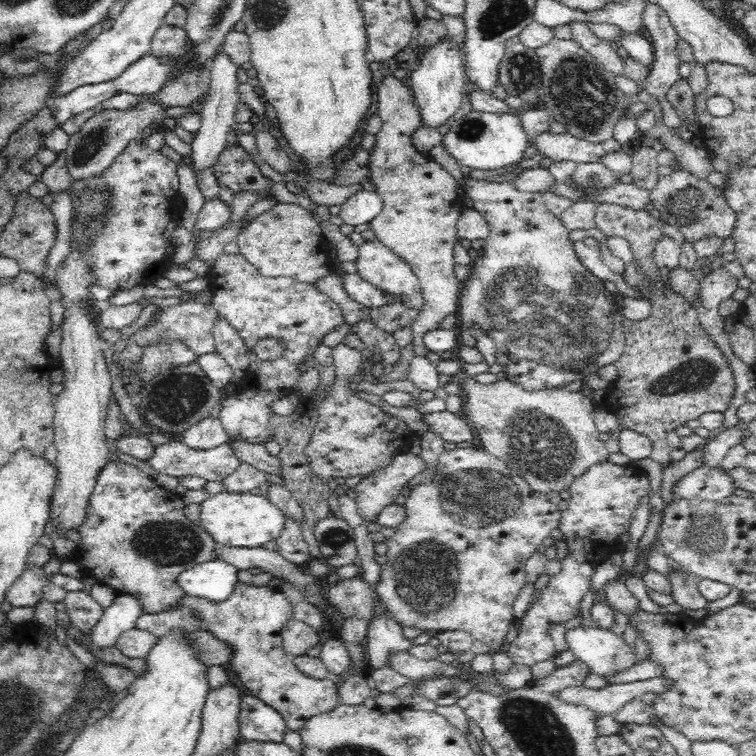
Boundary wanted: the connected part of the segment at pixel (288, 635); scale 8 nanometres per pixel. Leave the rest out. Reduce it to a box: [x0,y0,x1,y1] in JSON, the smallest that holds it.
[282,619,320,658]

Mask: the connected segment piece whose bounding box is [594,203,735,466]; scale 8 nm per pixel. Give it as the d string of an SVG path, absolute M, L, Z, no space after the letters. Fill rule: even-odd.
M600 203L596 206L595 227L604 236L619 236L629 242L639 272L643 276L643 284L649 288L649 301L652 303L652 312L648 318L639 320L635 324L622 324L625 346L622 356L614 362L618 370L617 379L606 389L606 398L599 406L612 413L622 429L648 436L652 441L650 459L660 465L668 466L672 463L670 455L673 449L666 442L667 434L675 432L680 426L686 426L686 422L690 420L699 420L706 412L724 413L734 397L732 394L735 393L735 376L728 359L702 328L696 307L686 297L674 292L670 287L664 287L662 273L658 271L658 265L652 259L656 242L665 236L657 221L658 216L653 211L645 212L644 209L636 211L609 203Z

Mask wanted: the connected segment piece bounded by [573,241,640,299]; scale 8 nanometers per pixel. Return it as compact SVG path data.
M576 241L573 245L580 262L592 275L596 276L602 282L614 282L617 286L616 293L618 295L621 294L640 299L640 291L638 289L630 287L622 275L618 275L618 273L613 272L607 265L604 265L600 246L588 246L584 241Z

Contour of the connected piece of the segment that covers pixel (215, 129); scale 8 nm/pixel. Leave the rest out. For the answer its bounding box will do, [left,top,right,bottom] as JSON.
[191,50,240,182]

